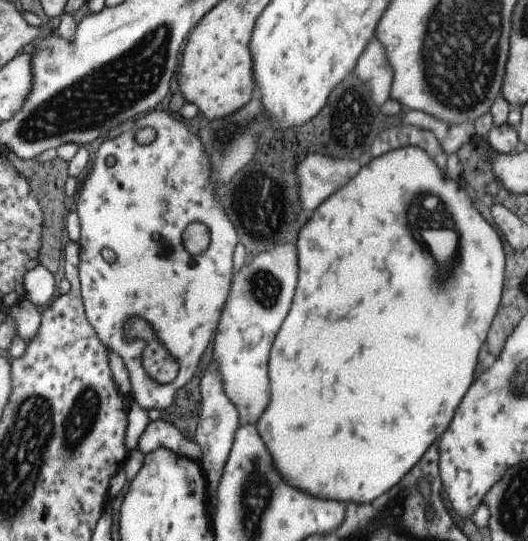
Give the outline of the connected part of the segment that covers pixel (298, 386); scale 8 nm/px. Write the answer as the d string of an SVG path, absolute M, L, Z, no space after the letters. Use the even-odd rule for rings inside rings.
M412 145L394 148L380 156L376 155L368 164L358 170L354 179L347 181L344 187L340 187L340 191L330 195L314 211L314 217L302 227L300 239L296 245L300 253L298 255L300 277L298 277L296 295L294 295L290 313L280 326L270 351L268 365L270 403L266 405L266 411L260 415L260 419L255 422L258 434L262 436L268 452L274 457L272 462L278 463L276 467L280 469L280 473L290 483L294 483L294 487L302 487L302 491L312 496L330 498L330 500L358 502L358 504L372 502L372 499L380 497L382 493L394 487L400 479L404 479L406 473L420 461L426 450L438 441L448 429L464 394L474 383L478 354L484 342L487 341L490 325L494 321L494 315L496 315L496 309L498 309L498 303L504 291L504 273L506 273L507 265L506 252L504 252L506 245L488 214L479 211L466 190L461 187L461 183L450 180L444 170L438 167L438 164L424 149ZM408 221L413 226L422 228L420 231L424 239L422 243L412 239L408 231Z

